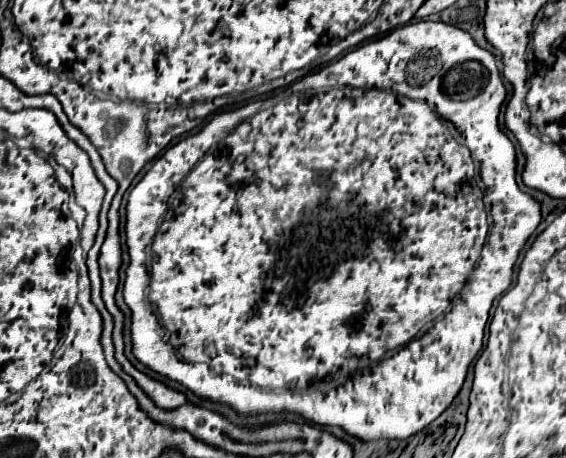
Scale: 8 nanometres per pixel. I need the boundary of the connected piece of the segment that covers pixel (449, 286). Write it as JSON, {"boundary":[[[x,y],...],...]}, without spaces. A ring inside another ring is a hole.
{"boundary":[[[416,20],[410,24],[398,26],[376,40],[370,40],[368,44],[362,44],[356,50],[350,50],[340,60],[334,60],[324,68],[304,76],[302,80],[288,86],[286,94],[278,94],[268,100],[251,101],[240,108],[216,114],[200,132],[190,134],[180,142],[176,142],[174,146],[170,146],[152,164],[152,168],[144,174],[144,178],[132,188],[128,206],[126,206],[124,230],[126,230],[130,264],[126,268],[123,296],[132,312],[130,334],[132,334],[132,354],[136,356],[136,360],[148,366],[150,370],[154,370],[156,374],[166,376],[168,380],[188,388],[198,398],[206,398],[210,402],[230,406],[240,416],[294,412],[302,416],[304,422],[308,424],[340,426],[346,434],[358,438],[360,442],[374,442],[380,438],[406,440],[412,434],[418,434],[420,430],[424,430],[454,402],[456,394],[460,392],[464,378],[468,374],[468,368],[482,348],[484,326],[490,316],[492,302],[508,290],[512,282],[512,266],[516,264],[518,254],[526,244],[528,236],[540,224],[540,204],[530,194],[518,188],[516,150],[512,142],[498,128],[498,114],[500,114],[502,102],[506,100],[506,94],[508,94],[506,86],[496,66],[496,56],[486,48],[480,48],[466,30],[460,30],[446,22]],[[468,60],[478,60],[482,66],[488,66],[488,72],[492,74],[490,92],[484,92],[484,96],[470,98],[468,102],[452,102],[444,98],[444,94],[440,94],[440,78],[444,76],[444,70],[448,70],[448,66],[456,66],[456,62],[468,62]],[[410,102],[416,102],[416,110],[412,112],[410,112]],[[450,124],[454,124],[462,132],[464,144],[472,150],[472,158],[476,158],[476,162],[480,164],[480,176],[488,186],[486,204],[490,204],[490,214],[494,222],[490,234],[488,234],[486,210],[482,204],[482,190],[478,186],[476,174],[472,174],[476,172],[474,162],[470,158],[468,148],[454,138]],[[430,322],[436,322],[436,326],[432,326],[426,334],[416,338],[420,330]],[[308,382],[316,384],[318,388],[328,386],[328,390],[314,390],[314,386],[308,386],[308,388],[302,388],[300,394],[292,394],[292,390]],[[256,386],[270,388],[270,390],[284,390],[284,394],[268,394],[268,390],[256,390]]]}

